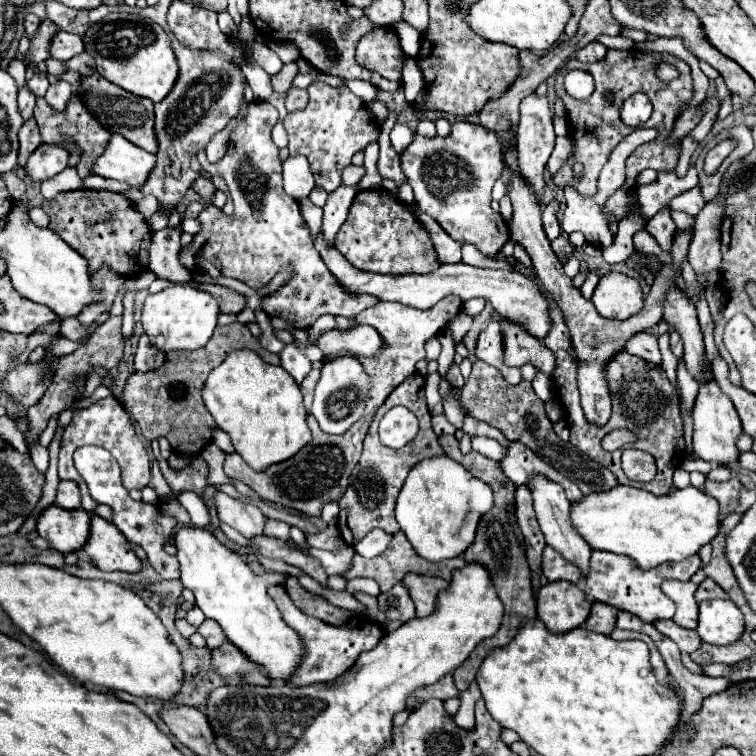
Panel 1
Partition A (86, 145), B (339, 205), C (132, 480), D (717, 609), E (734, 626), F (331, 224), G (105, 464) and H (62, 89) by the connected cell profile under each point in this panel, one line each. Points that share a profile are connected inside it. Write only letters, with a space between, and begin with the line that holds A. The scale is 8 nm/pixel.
A
B F
C
D E
G
H

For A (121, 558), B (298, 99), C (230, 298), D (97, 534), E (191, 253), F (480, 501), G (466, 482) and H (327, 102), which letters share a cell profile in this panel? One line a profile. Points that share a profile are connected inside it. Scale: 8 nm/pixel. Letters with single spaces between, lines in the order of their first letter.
A D
B
C
E
F G
H

